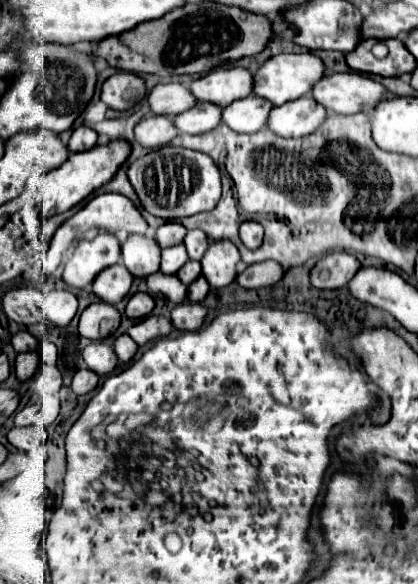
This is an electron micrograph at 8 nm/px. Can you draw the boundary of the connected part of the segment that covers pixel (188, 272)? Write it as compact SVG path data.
M188 261L176 275L180 277L180 281L184 281L184 285L190 285L196 277L200 277L202 269L200 269L200 263L198 261Z

